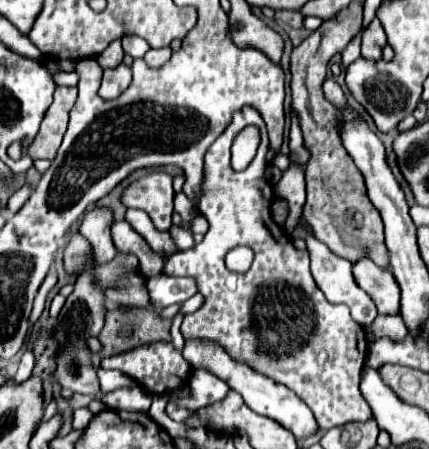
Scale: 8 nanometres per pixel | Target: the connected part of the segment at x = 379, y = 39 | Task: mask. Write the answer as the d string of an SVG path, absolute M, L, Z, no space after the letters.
M372 19L370 25L362 31L362 57L378 61L384 45L386 45L386 33L380 21Z

